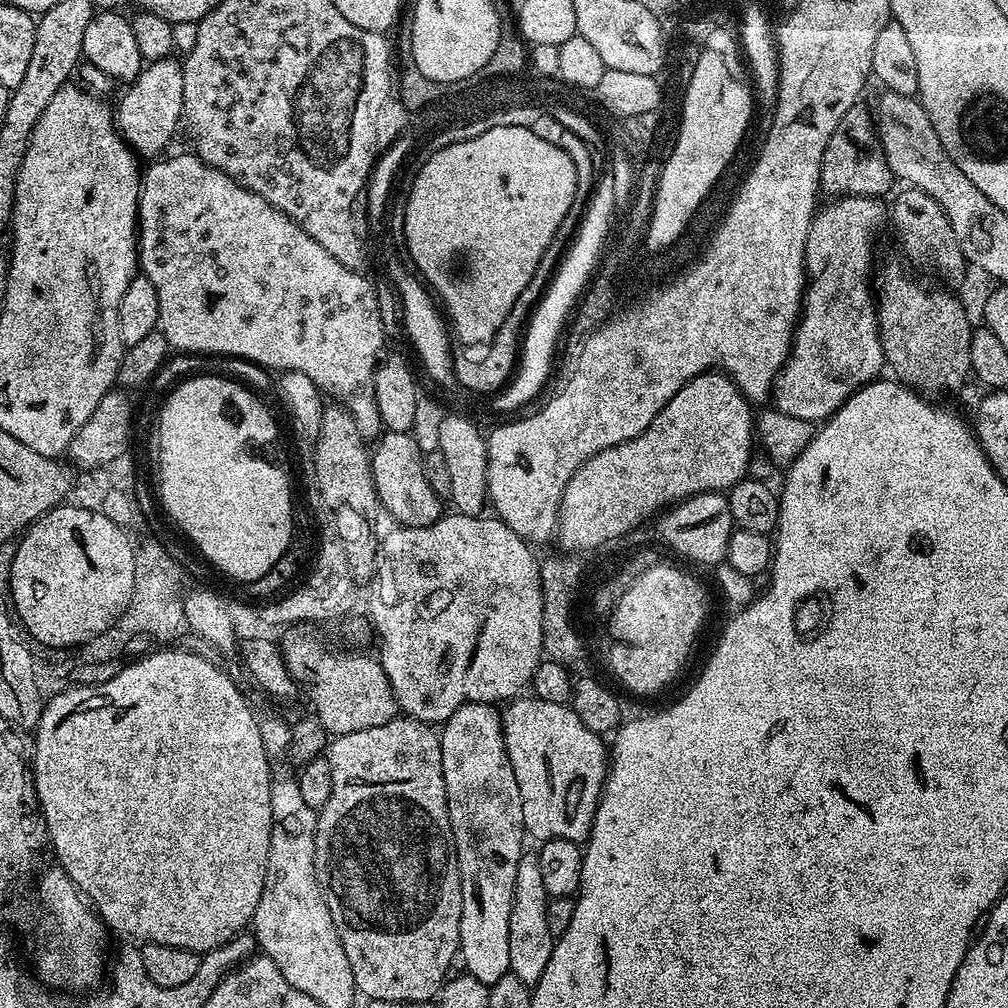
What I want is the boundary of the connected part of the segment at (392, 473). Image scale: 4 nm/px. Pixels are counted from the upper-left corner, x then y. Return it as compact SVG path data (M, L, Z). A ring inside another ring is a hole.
M385 431L376 443L378 443L376 448L374 446L371 449L370 459L372 461L372 477L376 487L376 497L380 499L381 509L385 513L389 512L396 519L395 523L397 525L406 528L421 528L438 522L440 517L445 515L446 504L442 497L430 486L430 482L426 478L425 453L420 451L418 442L414 442L411 432Z

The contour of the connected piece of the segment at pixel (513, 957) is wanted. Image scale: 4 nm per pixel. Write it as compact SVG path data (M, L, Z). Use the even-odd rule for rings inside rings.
M525 851L518 862L518 878L514 878L514 898L510 906L510 966L511 975L524 984L534 986L546 970L546 962L552 957L554 937L546 922L549 897L546 885L542 883L542 870L538 870L538 855L535 851Z

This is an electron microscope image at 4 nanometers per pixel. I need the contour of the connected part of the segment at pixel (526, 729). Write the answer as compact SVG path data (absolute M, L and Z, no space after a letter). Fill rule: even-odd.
M516 698L507 705L508 709L503 709L502 723L504 726L504 749L510 758L510 766L514 770L514 778L518 781L518 794L522 794L522 822L524 823L524 831L529 837L532 836L536 842L546 840L574 840L577 842L587 841L592 823L594 822L594 814L596 807L600 801L600 795L604 793L604 782L608 778L608 766L610 763L610 752L603 744L601 733L592 732L586 726L582 726L582 722L578 718L578 714L574 714L568 704L555 704L554 702L542 702L535 698Z

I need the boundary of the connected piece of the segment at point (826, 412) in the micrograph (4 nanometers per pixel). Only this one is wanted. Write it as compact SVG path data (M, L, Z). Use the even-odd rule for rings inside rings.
M841 196L828 202L828 205L821 207L812 218L812 225L806 238L806 250L804 251L804 270L806 273L806 287L804 290L804 299L800 310L800 318L796 321L796 330L792 338L792 352L788 360L781 368L779 376L776 377L776 386L774 389L775 411L781 412L783 416L807 420L809 422L823 422L836 413L837 410L853 396L863 384L870 384L881 375L880 371L885 371L884 351L880 341L880 327L876 321L876 302L874 299L874 284L868 279L873 279L874 268L872 272L872 247L876 244L876 235L880 232L880 227L886 224L886 208L880 205L881 201L875 196Z

